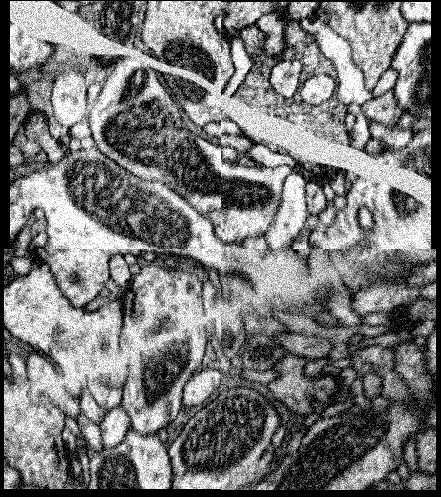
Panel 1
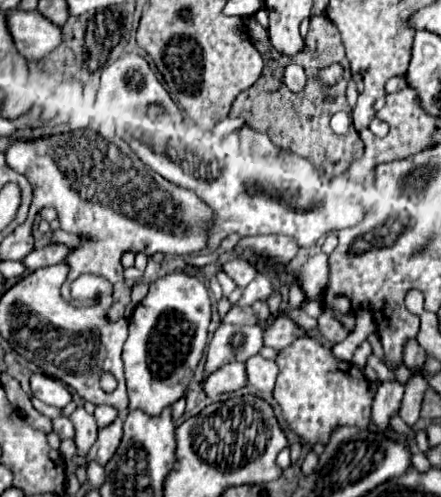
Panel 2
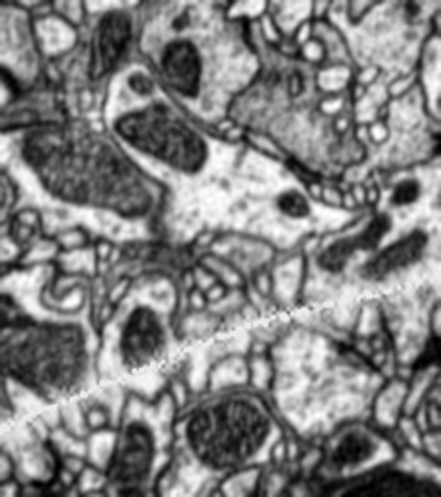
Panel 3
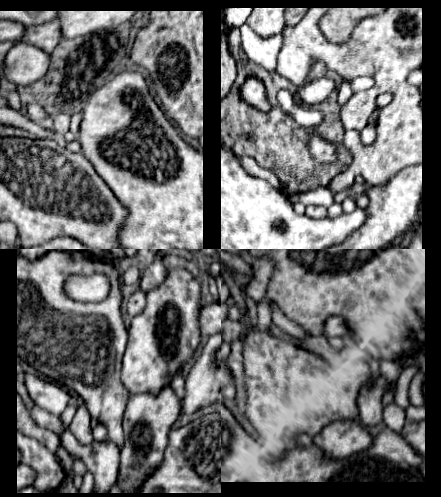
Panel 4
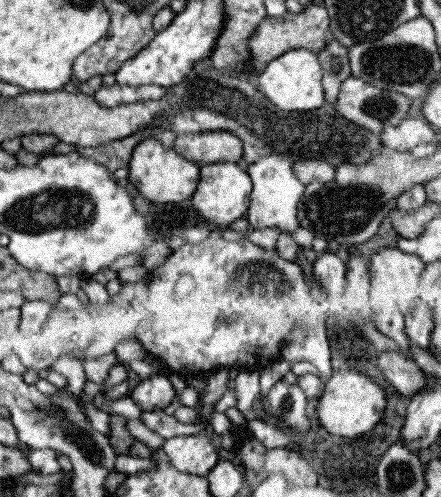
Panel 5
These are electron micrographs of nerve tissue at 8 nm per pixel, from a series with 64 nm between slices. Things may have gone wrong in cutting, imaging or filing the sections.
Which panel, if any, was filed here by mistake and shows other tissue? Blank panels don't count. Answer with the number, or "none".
5

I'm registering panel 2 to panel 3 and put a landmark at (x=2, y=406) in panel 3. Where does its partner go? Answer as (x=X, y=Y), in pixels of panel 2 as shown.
(x=25, y=402)

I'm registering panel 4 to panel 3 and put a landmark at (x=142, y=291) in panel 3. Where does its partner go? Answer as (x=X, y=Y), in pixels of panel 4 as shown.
(x=174, y=285)

